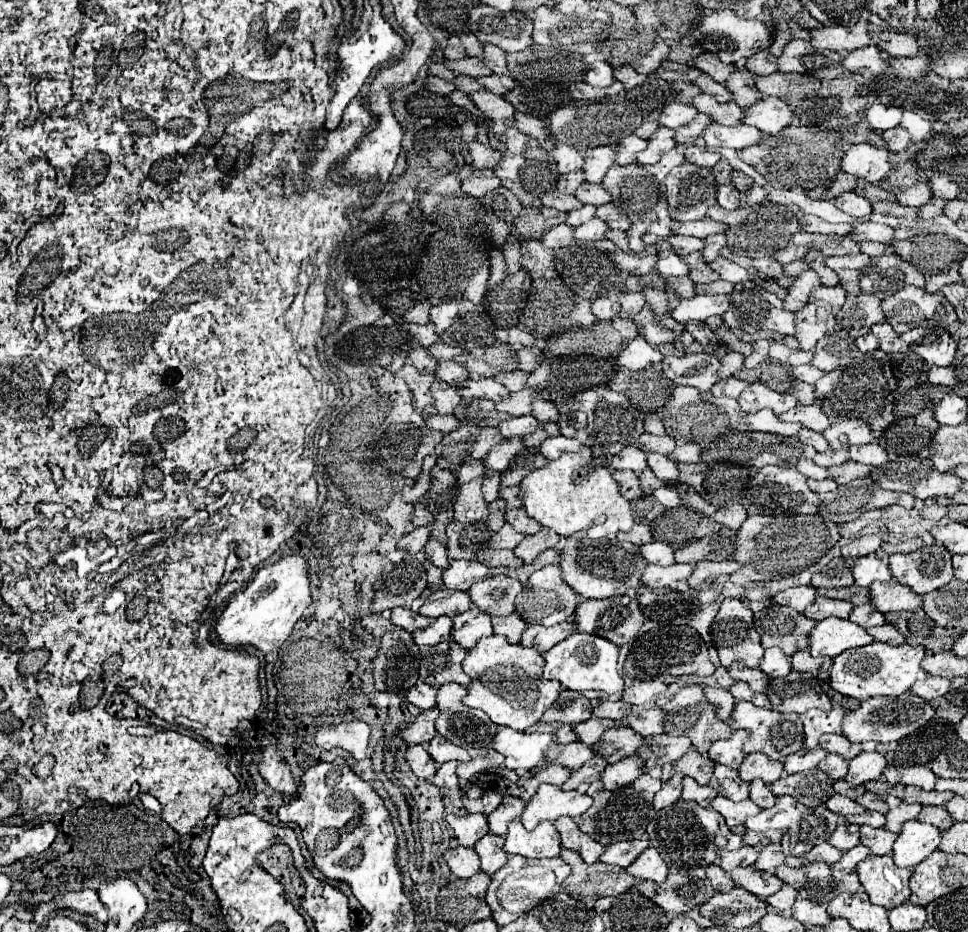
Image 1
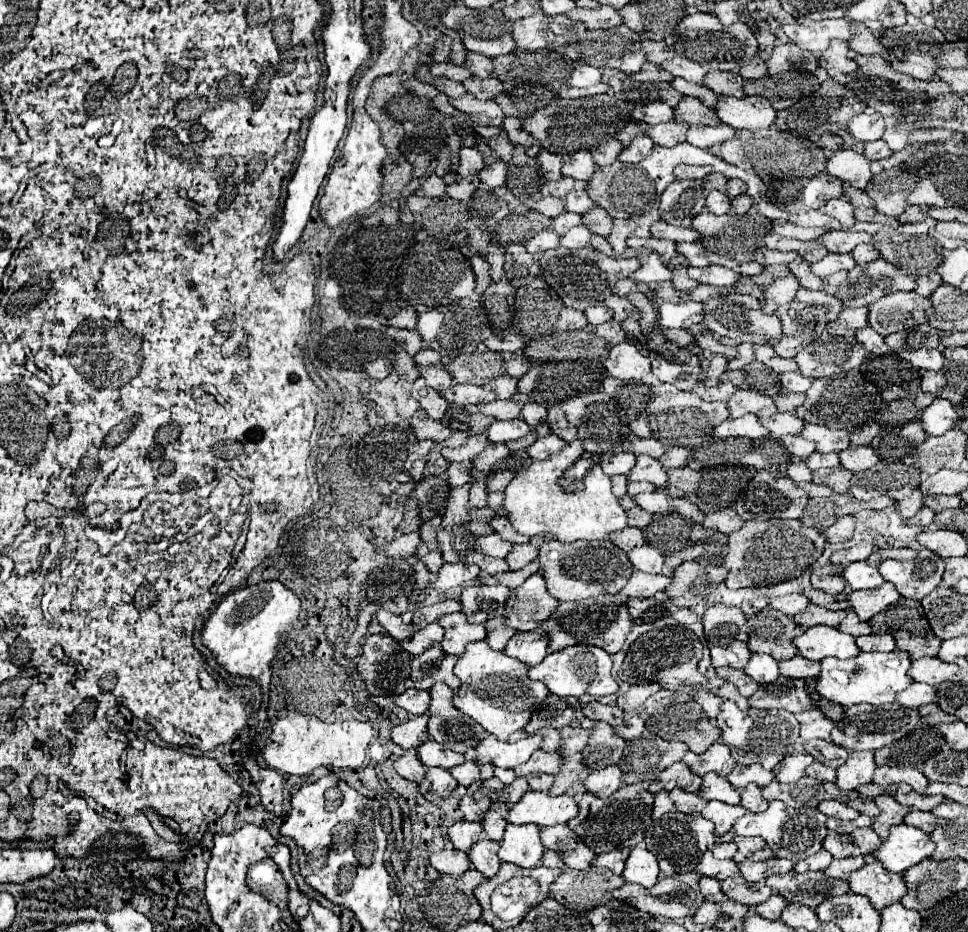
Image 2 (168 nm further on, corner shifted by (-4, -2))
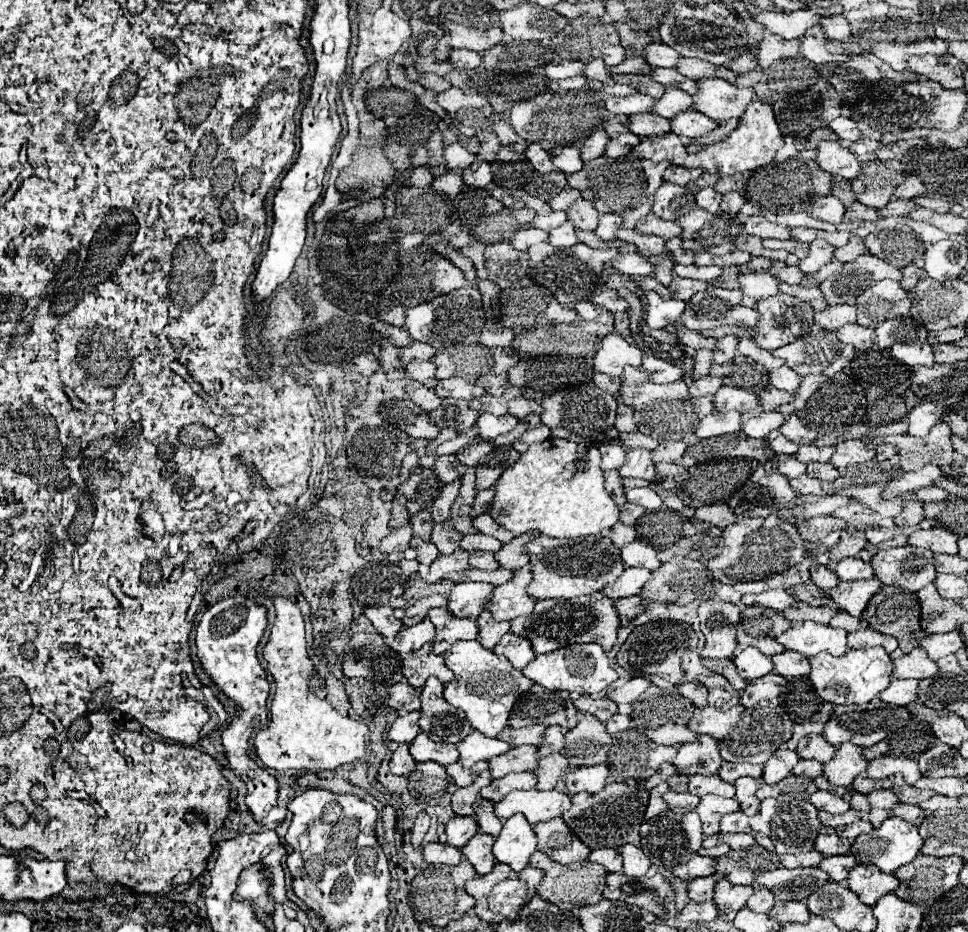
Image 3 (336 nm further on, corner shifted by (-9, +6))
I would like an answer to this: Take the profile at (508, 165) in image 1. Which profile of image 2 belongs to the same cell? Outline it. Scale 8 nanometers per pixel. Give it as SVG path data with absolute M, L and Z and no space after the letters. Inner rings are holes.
M494 162L490 166L484 166L478 174L480 182L488 188L496 188L502 186L506 182L506 164L504 162Z

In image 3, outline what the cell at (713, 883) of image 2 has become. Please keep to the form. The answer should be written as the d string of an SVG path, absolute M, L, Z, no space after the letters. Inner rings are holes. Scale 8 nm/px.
M699 876L689 882L689 898L695 902L709 902L715 896L715 880L711 876Z

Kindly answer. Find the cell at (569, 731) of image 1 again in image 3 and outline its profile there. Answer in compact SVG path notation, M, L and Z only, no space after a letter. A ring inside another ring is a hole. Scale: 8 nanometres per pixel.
M543 724L529 726L529 728L517 728L517 730L513 732L511 746L521 746L521 744L535 744L535 746L537 746L537 744L543 742L545 730L547 730L547 726L543 726Z

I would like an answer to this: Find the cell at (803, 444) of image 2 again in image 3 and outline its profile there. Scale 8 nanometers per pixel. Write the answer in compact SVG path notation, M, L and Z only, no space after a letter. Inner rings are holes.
M771 432L769 438L767 438L769 446L777 452L777 454L795 454L799 450L799 446L795 442L791 442L789 438L785 438L783 434L775 434Z

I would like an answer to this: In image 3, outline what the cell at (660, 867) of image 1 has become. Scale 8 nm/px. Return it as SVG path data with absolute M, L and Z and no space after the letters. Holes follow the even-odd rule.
M625 844L625 846L619 848L619 852L623 856L623 872L625 872L625 876L641 878L651 868L651 860L647 858L647 854L639 846Z

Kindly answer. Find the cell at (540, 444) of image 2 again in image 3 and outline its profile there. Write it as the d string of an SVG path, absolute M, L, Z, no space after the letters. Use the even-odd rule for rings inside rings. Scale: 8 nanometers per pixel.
M541 424L541 426L537 426L537 428L529 428L529 430L519 438L519 440L515 440L515 442L513 442L513 448L519 450L519 452L527 452L527 448L529 448L531 444L545 442L549 436L551 436L549 426Z

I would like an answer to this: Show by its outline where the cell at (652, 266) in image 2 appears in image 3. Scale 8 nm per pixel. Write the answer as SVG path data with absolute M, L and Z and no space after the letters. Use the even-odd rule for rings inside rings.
M621 254L613 260L613 268L627 276L647 276L653 272L653 264L643 254Z

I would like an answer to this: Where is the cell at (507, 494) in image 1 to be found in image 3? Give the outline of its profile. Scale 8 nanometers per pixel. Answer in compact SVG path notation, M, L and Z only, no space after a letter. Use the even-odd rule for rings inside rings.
M487 488L487 490L477 492L477 498L475 498L475 504L473 504L473 512L471 512L471 516L475 518L475 516L487 512L489 506L491 506L491 498L493 498L493 496L495 496L495 490L493 490L493 488Z

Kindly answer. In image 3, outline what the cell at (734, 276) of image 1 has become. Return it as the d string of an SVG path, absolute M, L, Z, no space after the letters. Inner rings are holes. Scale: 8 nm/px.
M677 264L675 266L675 276L681 276L681 278L695 278L695 280L705 280L705 282L713 282L717 280L719 276L723 274L723 268L721 266L683 266L683 264Z

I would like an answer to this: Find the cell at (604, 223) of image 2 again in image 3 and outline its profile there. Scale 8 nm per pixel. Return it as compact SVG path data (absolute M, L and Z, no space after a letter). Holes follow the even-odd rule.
M577 200L569 210L569 220L579 228L579 230L595 230L599 224L599 212L595 210L591 200Z

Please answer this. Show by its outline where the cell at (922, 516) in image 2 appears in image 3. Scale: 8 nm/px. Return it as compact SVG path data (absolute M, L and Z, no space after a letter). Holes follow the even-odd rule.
M909 500L905 502L905 508L903 512L895 518L895 524L897 526L915 526L923 520L923 504L921 502L915 502L915 500Z

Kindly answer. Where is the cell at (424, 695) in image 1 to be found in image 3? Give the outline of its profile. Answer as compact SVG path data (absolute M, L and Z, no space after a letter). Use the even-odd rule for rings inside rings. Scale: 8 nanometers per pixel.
M399 682L399 684L393 684L393 686L387 688L383 702L389 704L391 708L395 708L395 710L411 712L411 710L421 710L419 696L421 696L419 688L413 688L407 682Z

